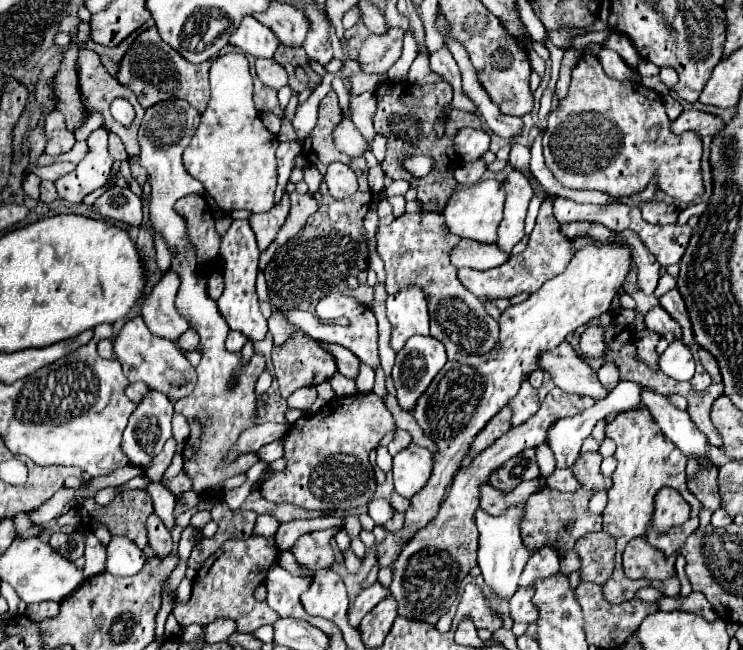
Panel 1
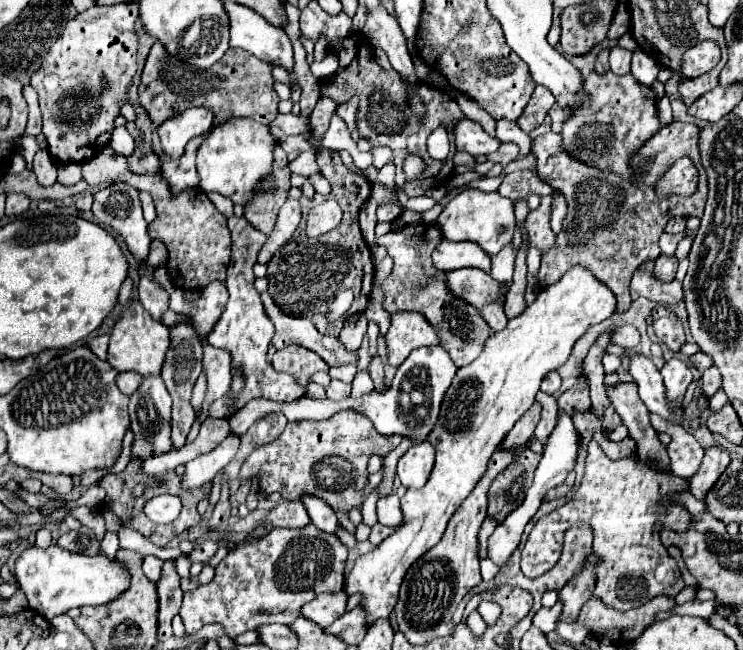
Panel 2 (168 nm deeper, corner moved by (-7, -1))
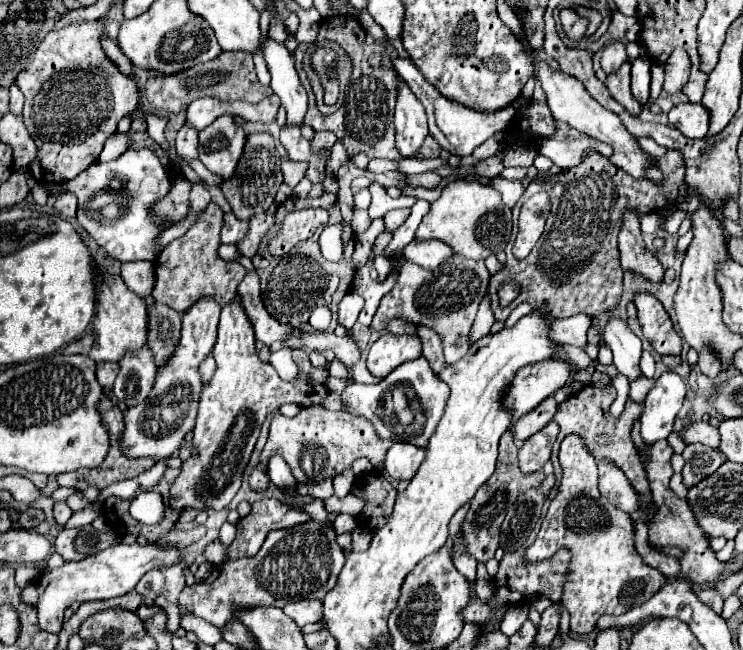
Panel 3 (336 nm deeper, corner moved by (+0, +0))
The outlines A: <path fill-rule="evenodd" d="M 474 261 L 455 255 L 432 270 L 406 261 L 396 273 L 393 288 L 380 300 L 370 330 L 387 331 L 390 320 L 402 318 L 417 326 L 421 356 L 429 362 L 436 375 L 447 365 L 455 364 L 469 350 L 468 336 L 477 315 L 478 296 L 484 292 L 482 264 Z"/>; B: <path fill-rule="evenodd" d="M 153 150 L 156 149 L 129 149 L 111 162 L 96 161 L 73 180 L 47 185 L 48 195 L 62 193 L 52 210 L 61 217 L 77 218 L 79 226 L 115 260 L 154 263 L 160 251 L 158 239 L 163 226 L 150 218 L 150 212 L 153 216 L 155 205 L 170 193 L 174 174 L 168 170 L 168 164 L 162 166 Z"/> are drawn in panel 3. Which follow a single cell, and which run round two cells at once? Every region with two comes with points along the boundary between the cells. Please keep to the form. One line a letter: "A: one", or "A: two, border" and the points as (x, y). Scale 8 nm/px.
A: two, border (417, 326), (430, 328), (440, 339), (446, 365)
B: two, border (62, 193), (70, 191), (75, 196), (75, 217)

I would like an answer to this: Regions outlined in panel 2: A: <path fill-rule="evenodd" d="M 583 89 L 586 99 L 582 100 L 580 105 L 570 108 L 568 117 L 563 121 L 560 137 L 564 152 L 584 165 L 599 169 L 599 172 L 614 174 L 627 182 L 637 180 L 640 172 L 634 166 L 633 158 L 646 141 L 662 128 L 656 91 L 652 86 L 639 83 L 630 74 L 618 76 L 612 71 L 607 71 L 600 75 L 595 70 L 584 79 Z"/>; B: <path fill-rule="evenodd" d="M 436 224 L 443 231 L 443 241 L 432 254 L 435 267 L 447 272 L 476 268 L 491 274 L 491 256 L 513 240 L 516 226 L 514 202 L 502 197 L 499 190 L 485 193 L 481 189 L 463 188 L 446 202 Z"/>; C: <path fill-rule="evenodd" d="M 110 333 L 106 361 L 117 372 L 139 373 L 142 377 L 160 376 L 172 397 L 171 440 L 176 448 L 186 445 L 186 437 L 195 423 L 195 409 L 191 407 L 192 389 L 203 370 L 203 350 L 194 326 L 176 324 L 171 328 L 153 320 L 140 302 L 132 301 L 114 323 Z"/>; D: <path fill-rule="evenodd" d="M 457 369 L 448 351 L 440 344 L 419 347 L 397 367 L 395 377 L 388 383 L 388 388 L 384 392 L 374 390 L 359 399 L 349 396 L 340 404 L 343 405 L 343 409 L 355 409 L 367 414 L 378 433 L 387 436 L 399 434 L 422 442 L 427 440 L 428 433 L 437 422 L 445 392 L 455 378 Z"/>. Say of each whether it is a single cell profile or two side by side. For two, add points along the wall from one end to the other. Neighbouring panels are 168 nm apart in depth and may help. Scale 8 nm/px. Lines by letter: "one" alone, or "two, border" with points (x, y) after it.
A: one
B: two, border (443, 238), (453, 241), (471, 240), (490, 256)
C: two, border (170, 328), (170, 346), (163, 361), (160, 375)
D: one

